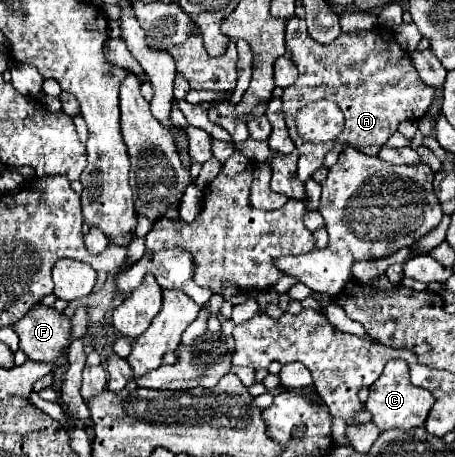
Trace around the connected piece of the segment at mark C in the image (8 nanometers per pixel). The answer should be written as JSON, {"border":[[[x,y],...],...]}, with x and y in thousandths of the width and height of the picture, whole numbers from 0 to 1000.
{"border":[[[884,786],[857,790],[840,821],[813,842],[813,869],[804,877],[804,895],[822,908],[822,926],[835,934],[835,943],[879,934],[879,939],[905,939],[936,926],[936,912],[954,886],[954,869],[941,851],[910,847],[901,838],[901,807],[897,794]]]}

